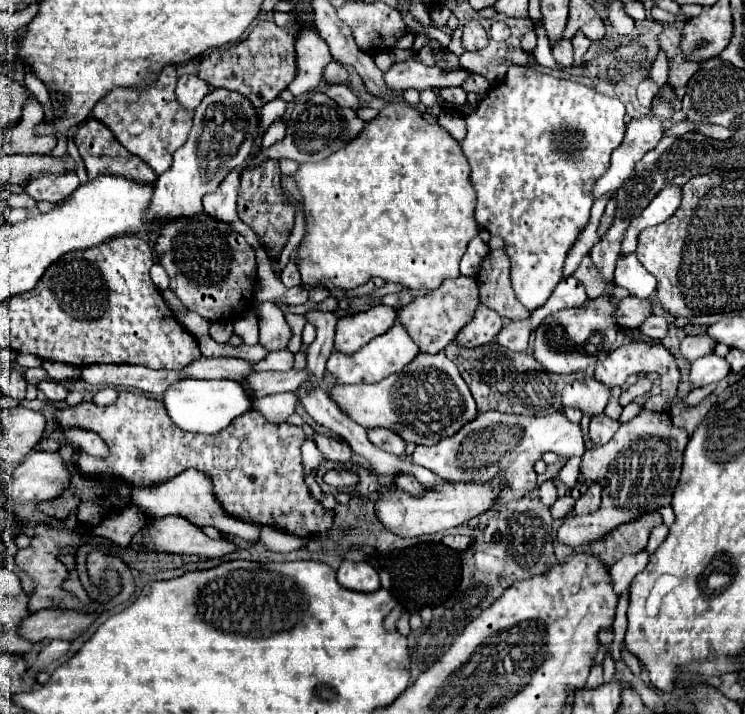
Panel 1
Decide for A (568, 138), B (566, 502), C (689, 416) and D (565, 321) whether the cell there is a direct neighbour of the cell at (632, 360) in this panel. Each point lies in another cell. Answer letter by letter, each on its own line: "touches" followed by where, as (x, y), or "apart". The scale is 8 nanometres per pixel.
A: apart
B: apart
C: touches (673, 397)
D: touches (603, 360)

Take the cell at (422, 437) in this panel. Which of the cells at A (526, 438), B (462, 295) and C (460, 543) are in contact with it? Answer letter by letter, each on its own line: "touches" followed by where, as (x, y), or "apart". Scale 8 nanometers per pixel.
A: touches (450, 435)
B: touches (432, 353)
C: apart

